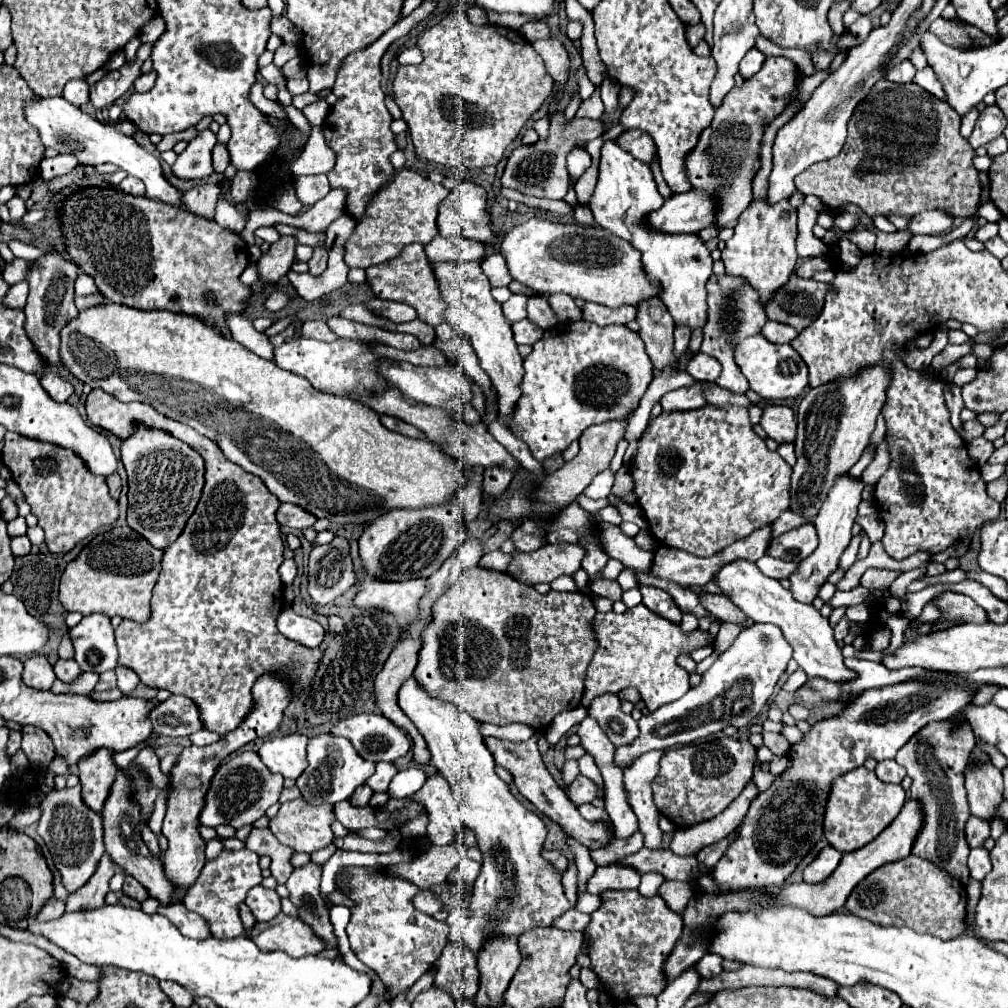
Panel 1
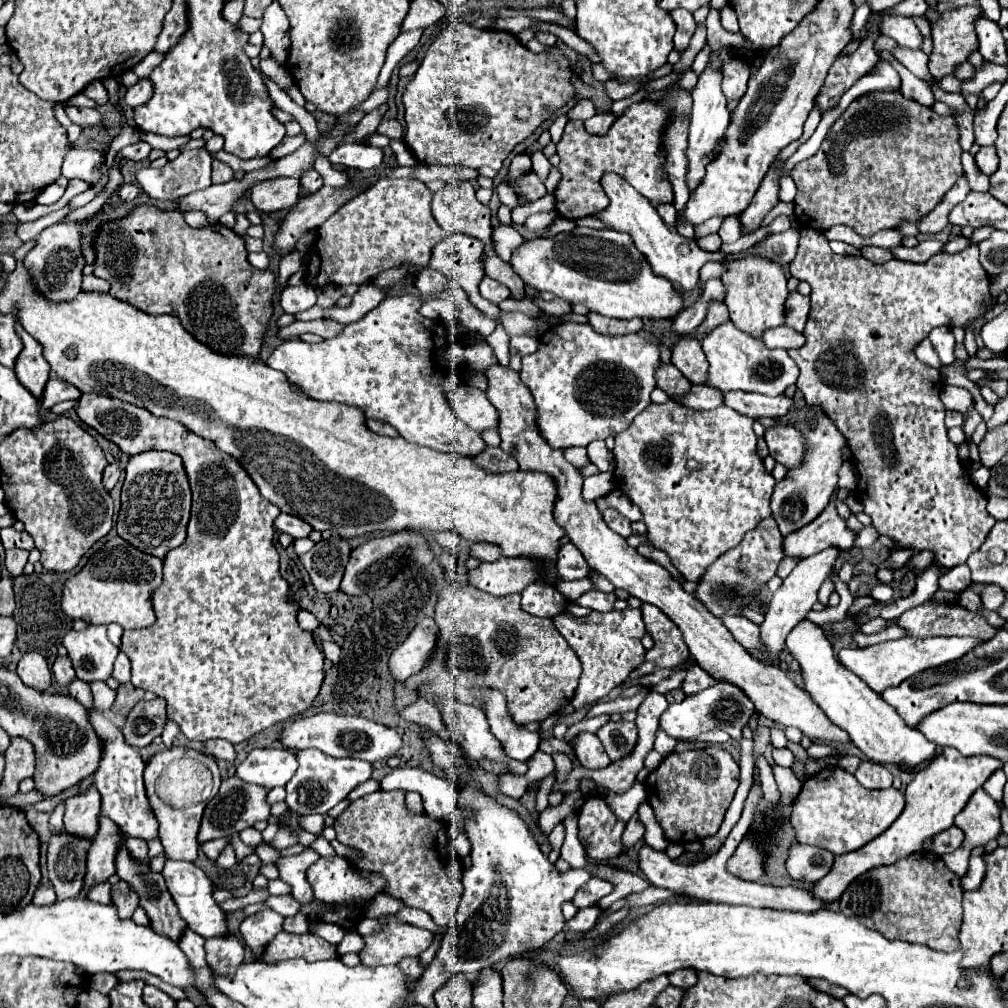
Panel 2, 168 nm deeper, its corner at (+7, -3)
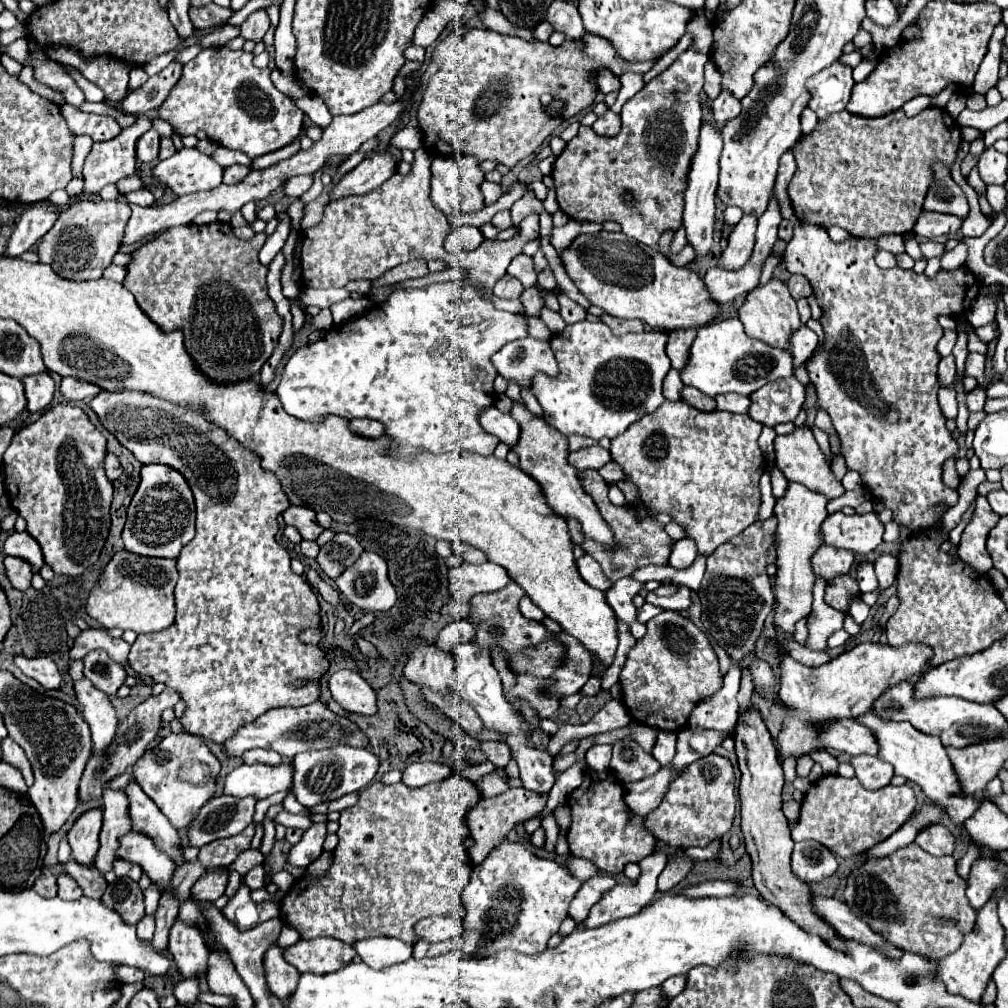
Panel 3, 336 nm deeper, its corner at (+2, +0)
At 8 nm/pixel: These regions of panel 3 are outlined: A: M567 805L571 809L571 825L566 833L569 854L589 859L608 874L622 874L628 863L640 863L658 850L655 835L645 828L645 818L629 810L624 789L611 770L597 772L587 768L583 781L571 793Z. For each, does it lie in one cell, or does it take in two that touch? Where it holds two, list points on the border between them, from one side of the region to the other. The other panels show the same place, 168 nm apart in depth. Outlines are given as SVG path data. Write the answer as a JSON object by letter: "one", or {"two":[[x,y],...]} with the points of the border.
{"A":"one"}

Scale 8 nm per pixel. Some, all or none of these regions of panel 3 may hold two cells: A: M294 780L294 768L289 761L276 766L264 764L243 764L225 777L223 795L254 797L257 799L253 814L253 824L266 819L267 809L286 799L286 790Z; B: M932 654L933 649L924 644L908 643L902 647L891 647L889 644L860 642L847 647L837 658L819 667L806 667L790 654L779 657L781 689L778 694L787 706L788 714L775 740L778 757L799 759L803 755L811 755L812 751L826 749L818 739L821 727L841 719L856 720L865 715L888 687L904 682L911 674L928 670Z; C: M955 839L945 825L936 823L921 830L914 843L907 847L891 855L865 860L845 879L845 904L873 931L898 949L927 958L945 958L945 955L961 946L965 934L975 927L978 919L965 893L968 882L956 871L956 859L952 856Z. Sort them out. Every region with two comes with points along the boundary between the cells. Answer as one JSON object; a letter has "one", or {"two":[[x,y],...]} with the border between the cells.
{"A":{"two":[[285,791],[280,790],[258,801]]},"B":"one","C":{"two":[[914,843],[916,842],[928,854],[936,856],[951,855]]}}

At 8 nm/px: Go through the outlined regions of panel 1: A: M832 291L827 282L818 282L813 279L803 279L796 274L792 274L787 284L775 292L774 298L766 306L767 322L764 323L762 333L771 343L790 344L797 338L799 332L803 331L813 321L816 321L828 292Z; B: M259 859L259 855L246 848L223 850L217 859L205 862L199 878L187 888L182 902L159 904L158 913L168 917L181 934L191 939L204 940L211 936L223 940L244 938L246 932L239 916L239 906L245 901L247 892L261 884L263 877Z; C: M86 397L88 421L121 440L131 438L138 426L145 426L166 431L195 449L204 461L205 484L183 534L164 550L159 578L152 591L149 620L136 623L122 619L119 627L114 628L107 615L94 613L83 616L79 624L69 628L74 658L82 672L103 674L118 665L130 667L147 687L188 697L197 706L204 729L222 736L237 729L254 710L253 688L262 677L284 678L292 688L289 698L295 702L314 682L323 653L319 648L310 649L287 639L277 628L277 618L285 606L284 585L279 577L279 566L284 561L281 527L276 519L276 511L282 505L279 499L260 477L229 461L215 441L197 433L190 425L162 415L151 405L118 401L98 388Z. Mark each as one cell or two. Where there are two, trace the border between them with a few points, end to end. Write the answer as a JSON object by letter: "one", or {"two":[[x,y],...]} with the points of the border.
{"A":{"two":[[768,320],[771,319],[790,324],[798,332]]},"B":{"two":[[181,902],[195,913],[200,914],[207,921],[212,935]]},"C":{"two":[[114,628],[113,633],[118,652],[118,664]]}}

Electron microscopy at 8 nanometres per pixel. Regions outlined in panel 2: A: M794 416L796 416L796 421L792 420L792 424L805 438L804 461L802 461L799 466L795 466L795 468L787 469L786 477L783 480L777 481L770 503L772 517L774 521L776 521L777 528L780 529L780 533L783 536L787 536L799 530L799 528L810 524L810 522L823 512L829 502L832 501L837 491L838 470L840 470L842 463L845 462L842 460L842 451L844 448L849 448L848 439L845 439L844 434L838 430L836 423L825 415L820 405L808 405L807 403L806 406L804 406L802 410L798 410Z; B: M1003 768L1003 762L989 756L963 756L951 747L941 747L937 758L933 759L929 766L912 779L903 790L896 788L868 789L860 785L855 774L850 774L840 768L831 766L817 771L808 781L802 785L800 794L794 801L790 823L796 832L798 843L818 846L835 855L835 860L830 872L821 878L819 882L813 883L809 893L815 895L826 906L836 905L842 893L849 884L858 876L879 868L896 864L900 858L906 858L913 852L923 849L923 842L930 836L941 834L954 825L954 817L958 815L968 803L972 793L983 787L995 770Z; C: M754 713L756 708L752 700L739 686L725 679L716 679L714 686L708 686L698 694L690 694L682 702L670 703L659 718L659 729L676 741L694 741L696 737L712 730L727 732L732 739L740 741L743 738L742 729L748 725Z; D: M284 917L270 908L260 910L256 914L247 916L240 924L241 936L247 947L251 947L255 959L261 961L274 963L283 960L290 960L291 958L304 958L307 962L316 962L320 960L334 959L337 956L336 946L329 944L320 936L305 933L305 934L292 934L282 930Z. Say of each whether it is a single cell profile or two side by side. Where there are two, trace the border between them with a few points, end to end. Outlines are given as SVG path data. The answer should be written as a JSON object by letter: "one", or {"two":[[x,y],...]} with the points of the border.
{"A":"one","B":{"two":[[903,790],[903,809],[899,816],[882,833],[854,851],[835,855]]},"C":"one","D":{"two":[[281,929],[263,948],[259,958]]}}

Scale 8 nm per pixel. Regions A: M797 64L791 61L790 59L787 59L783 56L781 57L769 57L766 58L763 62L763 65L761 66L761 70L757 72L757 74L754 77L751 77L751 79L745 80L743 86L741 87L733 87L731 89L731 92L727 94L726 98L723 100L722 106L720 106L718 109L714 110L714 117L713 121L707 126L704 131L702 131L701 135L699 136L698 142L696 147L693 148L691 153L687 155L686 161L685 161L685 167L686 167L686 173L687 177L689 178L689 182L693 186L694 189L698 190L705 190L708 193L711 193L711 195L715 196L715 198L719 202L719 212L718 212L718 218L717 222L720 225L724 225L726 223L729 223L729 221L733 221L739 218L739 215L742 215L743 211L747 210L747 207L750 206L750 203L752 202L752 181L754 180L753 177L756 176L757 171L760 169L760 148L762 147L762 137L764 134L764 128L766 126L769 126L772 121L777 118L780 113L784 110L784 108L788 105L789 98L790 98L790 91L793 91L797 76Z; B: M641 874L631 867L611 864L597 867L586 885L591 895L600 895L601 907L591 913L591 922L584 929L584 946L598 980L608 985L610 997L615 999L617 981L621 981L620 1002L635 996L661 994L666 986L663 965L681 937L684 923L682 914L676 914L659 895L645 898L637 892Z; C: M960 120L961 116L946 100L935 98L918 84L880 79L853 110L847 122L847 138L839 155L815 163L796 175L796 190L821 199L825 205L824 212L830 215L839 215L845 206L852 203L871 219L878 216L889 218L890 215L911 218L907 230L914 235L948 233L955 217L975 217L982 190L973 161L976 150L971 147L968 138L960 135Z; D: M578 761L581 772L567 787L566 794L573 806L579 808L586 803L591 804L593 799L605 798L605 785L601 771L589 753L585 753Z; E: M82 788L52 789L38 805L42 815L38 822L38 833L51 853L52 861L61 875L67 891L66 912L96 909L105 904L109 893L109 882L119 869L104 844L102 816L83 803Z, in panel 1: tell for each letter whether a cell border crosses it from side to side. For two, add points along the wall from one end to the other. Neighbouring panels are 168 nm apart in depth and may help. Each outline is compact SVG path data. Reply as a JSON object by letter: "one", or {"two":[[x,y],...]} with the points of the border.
{"A":"one","B":{"two":[[636,890],[608,889],[600,895]]},"C":{"two":[[955,216],[948,210],[927,209],[915,214],[912,218]]},"D":{"two":[[580,774],[582,773],[587,776],[597,786],[597,797]]},"E":{"two":[[105,851],[89,878],[70,894]]}}

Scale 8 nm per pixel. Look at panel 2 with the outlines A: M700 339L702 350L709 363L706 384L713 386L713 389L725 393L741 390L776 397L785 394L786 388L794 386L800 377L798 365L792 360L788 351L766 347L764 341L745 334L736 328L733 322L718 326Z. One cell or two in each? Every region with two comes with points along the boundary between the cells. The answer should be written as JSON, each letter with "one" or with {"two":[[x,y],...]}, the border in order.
{"A":"one"}

